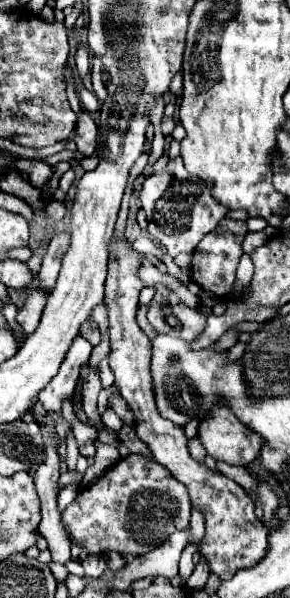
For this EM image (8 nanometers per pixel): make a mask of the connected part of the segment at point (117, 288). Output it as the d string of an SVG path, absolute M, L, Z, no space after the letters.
M113 237L109 243L109 273L105 281L105 305L107 305L107 319L109 319L109 339L111 339L111 353L109 353L109 367L115 375L115 385L119 395L127 401L131 411L135 413L135 431L137 437L149 447L153 459L165 465L173 477L177 477L183 485L187 485L193 507L205 509L205 527L207 533L201 543L201 553L207 555L211 571L221 579L227 579L227 573L235 573L239 569L253 567L267 549L267 527L261 519L253 513L253 501L249 495L229 477L221 473L209 471L203 463L191 459L187 451L187 437L183 427L173 425L169 419L161 417L151 389L149 377L149 337L137 325L137 299L139 291L143 289L143 281L139 279L137 271L141 261L148 258L162 273L167 273L164 263L157 261L154 256L143 255L131 247L127 237Z

